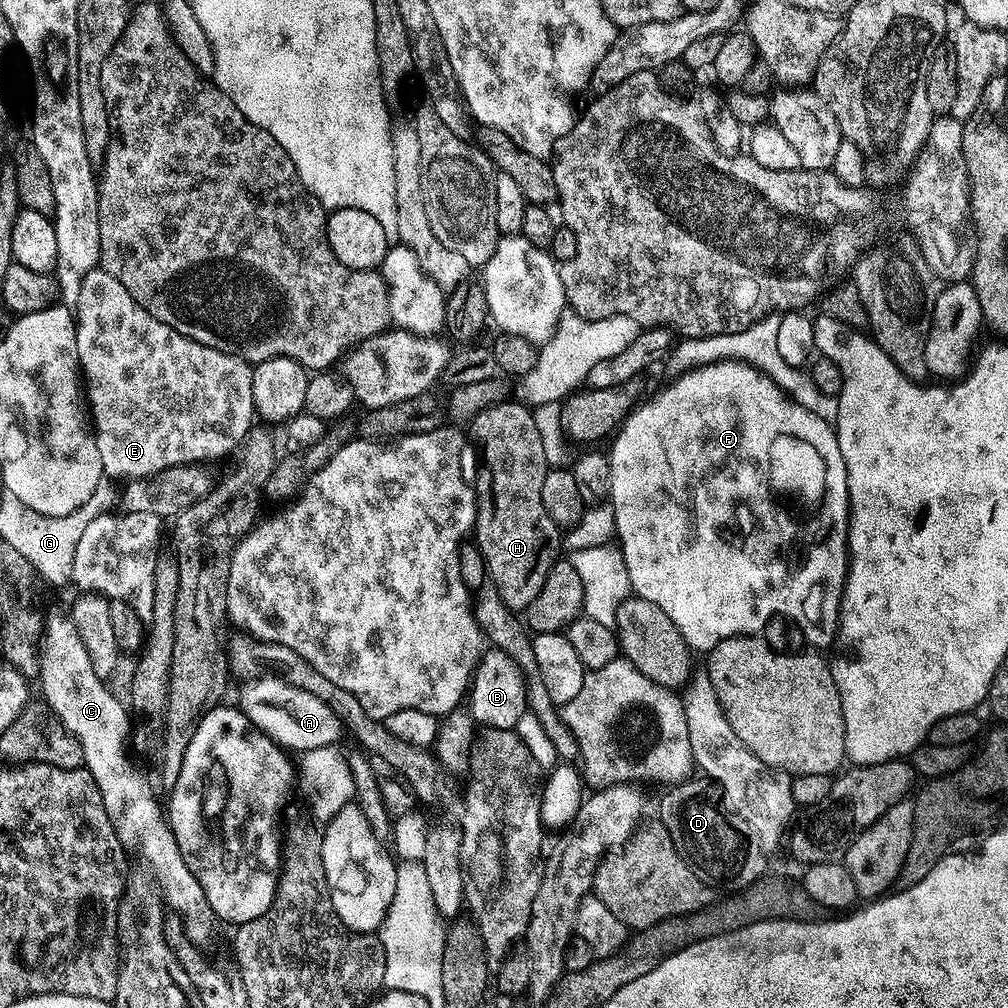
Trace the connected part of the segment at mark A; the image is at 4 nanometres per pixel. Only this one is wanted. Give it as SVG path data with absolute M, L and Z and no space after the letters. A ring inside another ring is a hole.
M276 674L261 676L245 683L243 688L244 693L238 701L240 711L246 714L259 732L267 734L282 748L297 748L297 753L303 754L315 748L330 748L337 743L336 739L342 733L342 723L328 702L288 684Z

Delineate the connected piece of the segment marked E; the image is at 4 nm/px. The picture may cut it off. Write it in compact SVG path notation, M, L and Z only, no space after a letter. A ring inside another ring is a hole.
M97 267L82 278L82 286L78 294L78 302L74 305L76 322L76 345L83 383L86 385L86 403L90 409L90 420L94 425L98 454L102 458L104 474L113 476L117 481L124 482L129 478L147 477L158 474L168 467L178 467L180 464L195 464L204 462L206 458L224 456L227 452L235 453L244 443L245 436L254 427L254 409L252 407L252 370L253 365L240 356L231 356L222 350L214 350L210 346L202 346L166 326L166 322L158 322L158 318L150 315L145 308L138 306L134 298L130 298L130 290L118 282L103 268Z

